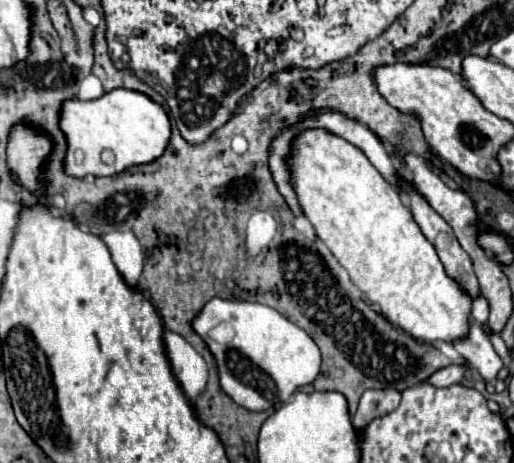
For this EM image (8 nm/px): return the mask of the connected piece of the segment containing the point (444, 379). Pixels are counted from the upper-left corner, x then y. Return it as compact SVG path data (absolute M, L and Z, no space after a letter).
M456 366L456 368L442 368L436 370L436 374L432 374L432 378L428 378L428 384L436 386L436 388L444 388L444 386L452 386L458 384L464 376L466 368L464 366Z

